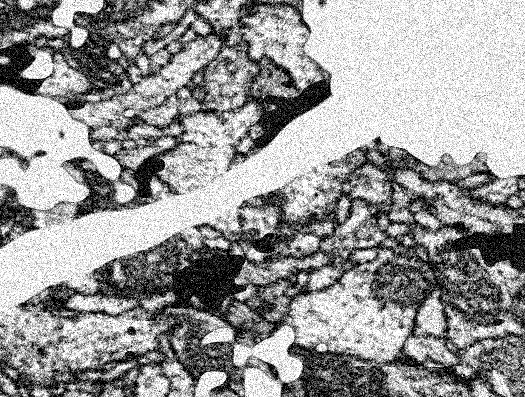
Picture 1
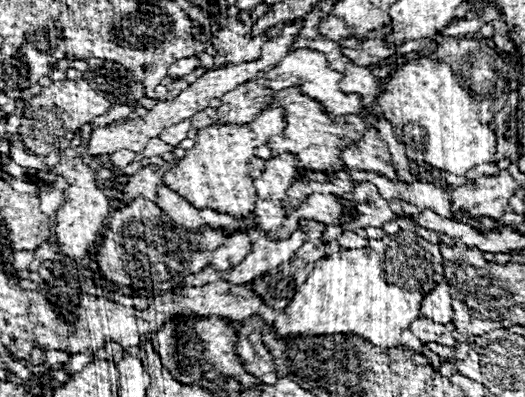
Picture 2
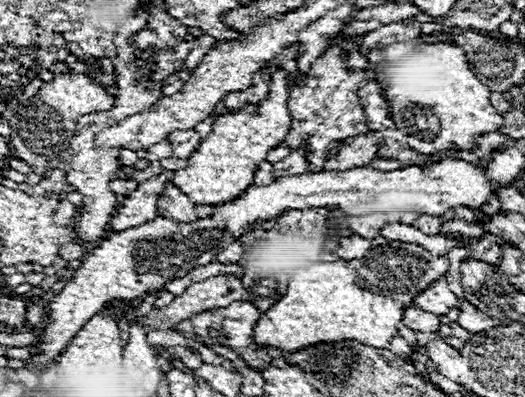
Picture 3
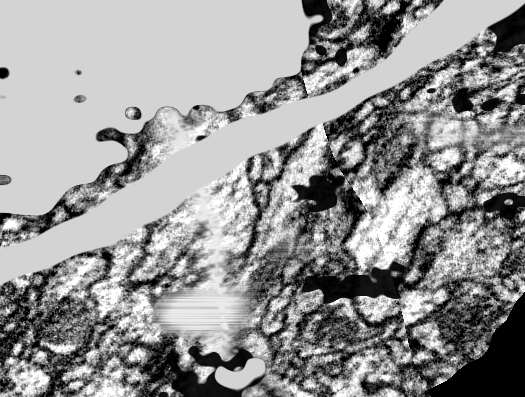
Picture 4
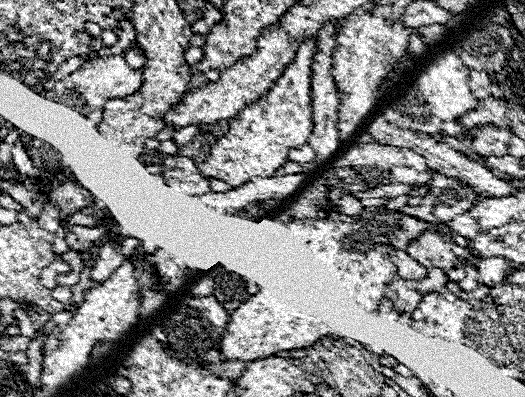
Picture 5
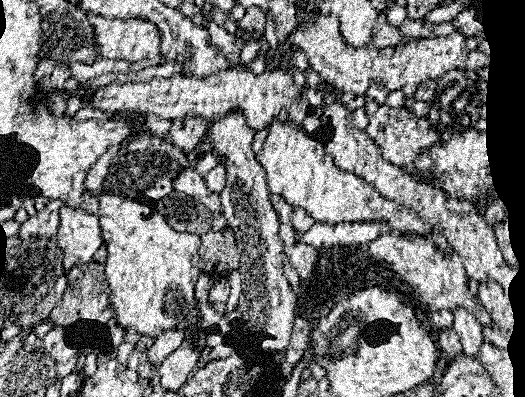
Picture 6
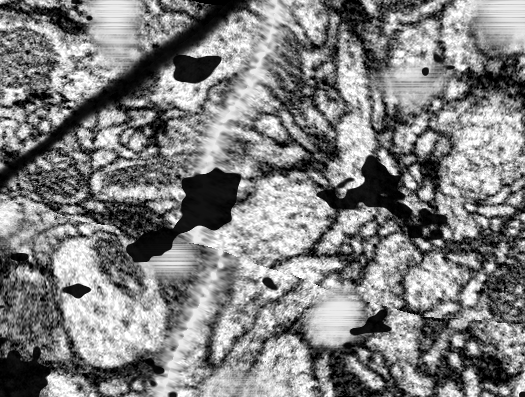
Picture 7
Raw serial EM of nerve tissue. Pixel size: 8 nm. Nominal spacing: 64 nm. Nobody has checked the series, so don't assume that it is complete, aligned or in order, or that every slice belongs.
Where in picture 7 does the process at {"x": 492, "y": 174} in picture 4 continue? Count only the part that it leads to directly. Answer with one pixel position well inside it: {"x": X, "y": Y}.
{"x": 8, "y": 57}

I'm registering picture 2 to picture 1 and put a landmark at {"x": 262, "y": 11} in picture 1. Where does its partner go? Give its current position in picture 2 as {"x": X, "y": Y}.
{"x": 288, "y": 53}

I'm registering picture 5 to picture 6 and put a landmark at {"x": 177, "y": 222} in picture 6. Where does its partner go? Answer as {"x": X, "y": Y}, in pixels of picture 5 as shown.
{"x": 246, "y": 289}

